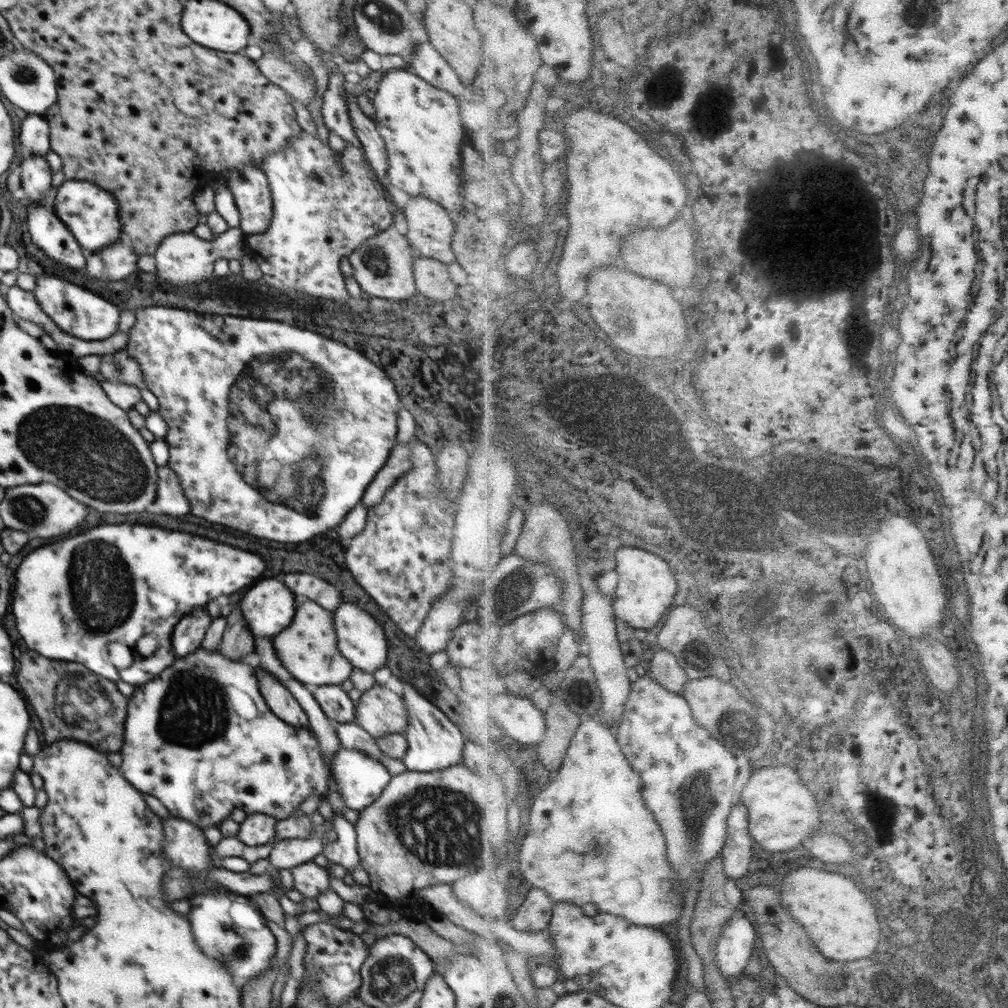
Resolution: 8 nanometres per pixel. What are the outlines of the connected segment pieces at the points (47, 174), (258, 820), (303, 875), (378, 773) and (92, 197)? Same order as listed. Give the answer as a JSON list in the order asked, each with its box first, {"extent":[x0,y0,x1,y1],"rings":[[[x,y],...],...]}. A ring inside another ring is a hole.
[{"extent":[20,153,54,204],"rings":[[[25,153],[20,163],[20,168],[22,168],[21,185],[28,197],[26,204],[42,203],[44,192],[52,189],[51,176],[54,173],[45,155],[40,156]]]},{"extent":[236,814,277,847],"rings":[[[268,814],[248,815],[244,822],[239,824],[236,838],[250,847],[266,845],[276,837],[277,822],[276,818]]]},{"extent":[289,861,330,898],"rings":[[[312,861],[300,864],[289,870],[294,878],[294,887],[305,898],[320,896],[330,888],[330,875],[326,868],[317,866]]]},{"extent":[332,748,392,812],"rings":[[[346,748],[333,754],[332,774],[346,807],[359,812],[376,801],[392,776],[370,755]]]},{"extent":[53,179,122,255],"rings":[[[78,179],[64,181],[57,188],[53,210],[87,255],[102,250],[122,238],[119,237],[122,230],[117,200],[113,194],[96,183]]]}]

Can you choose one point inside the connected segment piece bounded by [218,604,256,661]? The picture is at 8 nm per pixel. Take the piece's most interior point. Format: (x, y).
(237, 643)

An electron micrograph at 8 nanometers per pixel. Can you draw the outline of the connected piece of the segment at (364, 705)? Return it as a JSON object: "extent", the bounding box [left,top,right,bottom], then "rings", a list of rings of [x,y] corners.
{"extent":[355,684,408,739],"rings":[[[375,684],[361,694],[355,722],[375,739],[390,734],[404,734],[408,717],[403,697],[384,684]]]}

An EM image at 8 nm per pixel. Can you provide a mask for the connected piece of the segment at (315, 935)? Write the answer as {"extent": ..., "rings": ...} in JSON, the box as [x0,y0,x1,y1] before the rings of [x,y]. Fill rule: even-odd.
{"extent":[301,923,369,1007],"rings":[[[330,923],[308,925],[302,936],[306,942],[306,955],[303,958],[305,973],[301,984],[304,981],[316,983],[325,1003],[335,1007],[343,1005],[361,987],[361,966],[368,956],[369,947],[358,934]]]}

